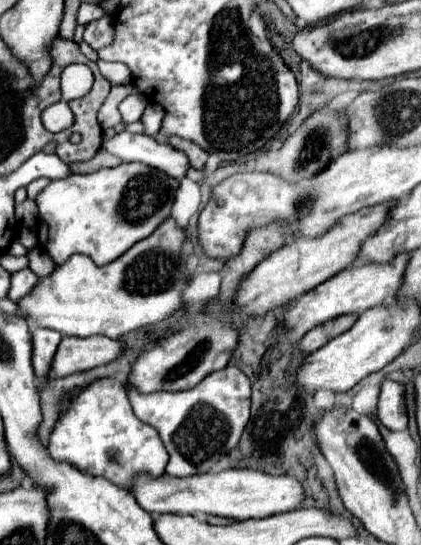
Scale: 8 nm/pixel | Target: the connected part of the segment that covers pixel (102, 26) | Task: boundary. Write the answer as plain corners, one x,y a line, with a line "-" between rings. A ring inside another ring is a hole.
103,16
101,20
89,22
89,24
85,26
83,40
85,40
93,50
99,50
99,48
111,44
111,40
113,40
113,18
111,18
111,16

